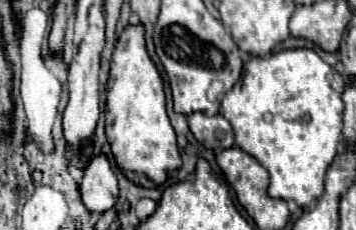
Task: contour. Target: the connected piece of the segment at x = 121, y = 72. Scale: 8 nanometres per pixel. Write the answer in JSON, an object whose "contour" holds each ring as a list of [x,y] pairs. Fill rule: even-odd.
{"contour":[[[141,23],[127,25],[117,39],[107,83],[105,123],[115,161],[133,183],[157,187],[173,169],[181,167],[175,131],[165,113],[163,79],[145,49],[145,27]]]}

